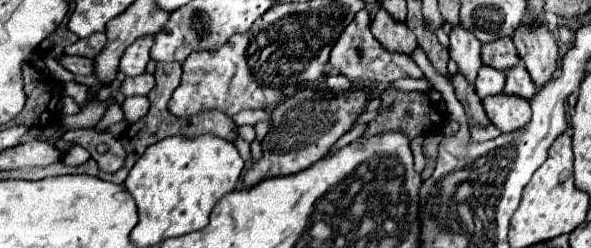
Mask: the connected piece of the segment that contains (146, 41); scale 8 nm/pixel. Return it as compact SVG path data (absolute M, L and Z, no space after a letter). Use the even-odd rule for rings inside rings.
M145 36L143 40L137 40L135 44L131 44L131 46L125 50L125 54L121 56L119 70L121 70L125 76L139 76L139 74L143 74L147 62L149 62L151 44L153 44L153 38L151 38L151 36Z

